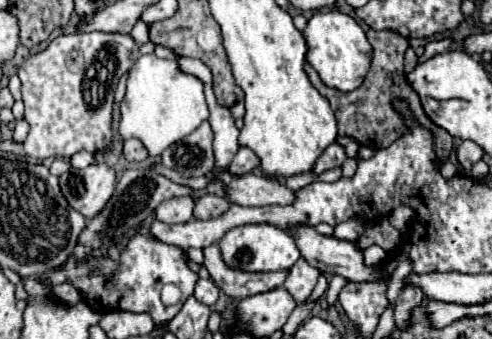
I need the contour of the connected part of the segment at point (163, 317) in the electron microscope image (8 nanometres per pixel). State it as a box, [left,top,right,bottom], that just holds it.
[46,233,198,323]

